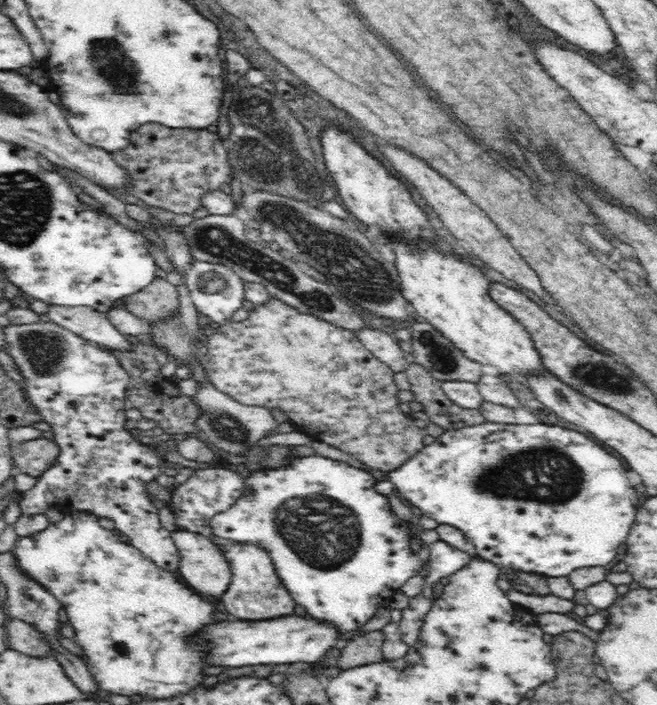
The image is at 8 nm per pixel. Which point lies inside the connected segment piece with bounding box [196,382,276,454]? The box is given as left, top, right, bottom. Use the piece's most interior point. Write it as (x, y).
(232, 426)

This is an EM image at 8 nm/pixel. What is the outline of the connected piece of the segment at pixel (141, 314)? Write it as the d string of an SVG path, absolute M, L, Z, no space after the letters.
M154 278L150 286L128 296L124 300L124 306L136 318L144 318L146 322L160 322L178 312L180 292L176 286L168 284L168 280Z

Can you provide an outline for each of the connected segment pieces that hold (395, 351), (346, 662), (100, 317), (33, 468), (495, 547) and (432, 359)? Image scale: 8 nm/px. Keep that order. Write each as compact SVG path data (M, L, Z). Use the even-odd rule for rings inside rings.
M362 328L356 332L358 340L374 354L374 358L378 358L380 362L388 364L394 372L406 372L406 368L410 366L406 360L404 360L404 350L400 350L398 346L398 340L390 334L384 334L380 330L368 330L368 328Z
M368 632L352 642L346 642L346 648L342 650L340 660L336 660L340 664L340 668L354 668L360 664L368 664L368 662L380 662L384 660L384 632Z
M50 306L46 320L78 334L80 338L110 350L132 350L130 336L122 334L106 314L90 306Z
M36 438L26 440L14 448L14 460L18 474L30 474L32 478L42 476L50 466L54 466L60 456L60 448L54 440Z
M482 422L478 426L466 426L464 430L446 430L432 442L430 446L424 446L416 456L412 456L406 464L396 468L390 474L390 482L396 486L396 494L408 502L410 506L418 506L422 514L430 516L432 520L440 522L442 526L452 526L458 528L470 538L470 542L476 546L476 554L492 564L498 564L500 568L514 570L514 572L532 572L532 574L542 574L546 578L558 578L558 576L570 576L578 568L590 568L590 566L604 566L612 560L620 560L622 552L626 552L626 536L632 530L632 524L636 522L638 514L638 504L640 498L636 490L630 486L630 480L626 478L626 468L618 458L608 454L602 446L594 444L588 440L584 434L560 426L550 426L550 424L492 424L492 422Z
M412 322L412 354L416 364L436 374L440 382L462 380L478 382L482 376L482 364L466 358L452 342L448 342L432 324Z

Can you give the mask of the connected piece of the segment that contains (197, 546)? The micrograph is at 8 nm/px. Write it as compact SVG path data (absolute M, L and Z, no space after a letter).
M178 528L176 532L170 532L170 534L180 556L180 576L190 584L190 588L196 588L196 592L202 592L204 596L214 596L220 600L232 582L232 568L222 556L222 552L214 546L210 538L200 536L196 532L184 532Z

